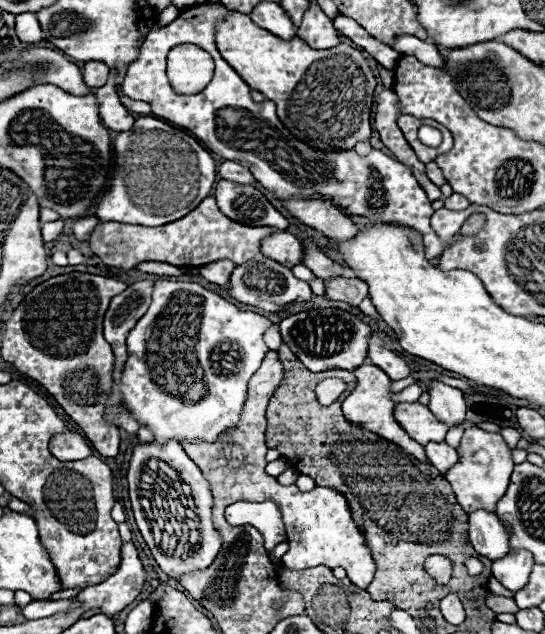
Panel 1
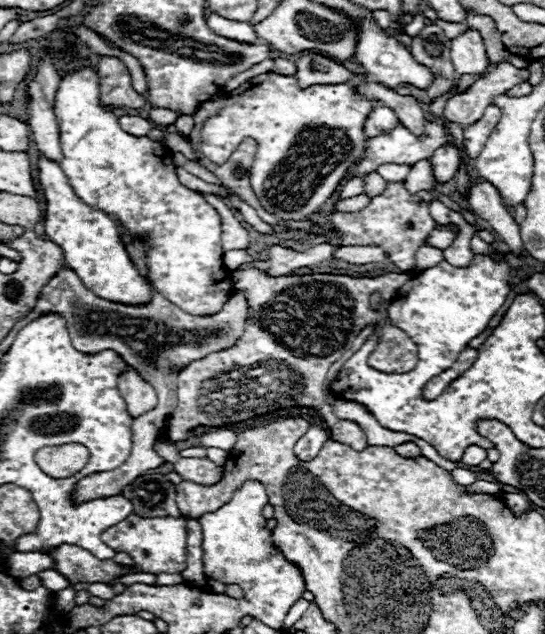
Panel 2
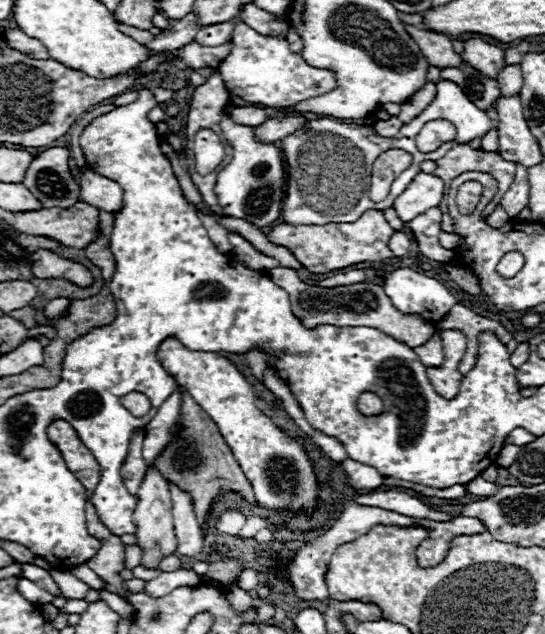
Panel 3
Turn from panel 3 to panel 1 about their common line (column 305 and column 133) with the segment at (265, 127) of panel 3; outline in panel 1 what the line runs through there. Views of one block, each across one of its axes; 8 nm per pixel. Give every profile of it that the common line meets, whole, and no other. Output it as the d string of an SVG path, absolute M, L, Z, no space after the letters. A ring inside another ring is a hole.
M112 68L110 76L108 76L108 82L102 88L96 90L96 100L100 104L102 122L110 130L126 132L126 130L130 130L134 126L134 116L120 104L120 98L116 94L116 84L114 84L116 74L118 74L118 70Z

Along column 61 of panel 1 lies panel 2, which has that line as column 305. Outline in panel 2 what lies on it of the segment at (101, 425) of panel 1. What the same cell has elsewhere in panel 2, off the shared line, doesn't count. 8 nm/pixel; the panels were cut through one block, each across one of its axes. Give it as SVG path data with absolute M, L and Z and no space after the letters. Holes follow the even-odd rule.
M258 268L232 270L232 290L244 292L250 308L244 334L232 348L212 352L178 370L178 406L166 420L168 438L178 442L188 438L196 426L226 426L278 408L312 406L328 424L332 440L354 450L364 450L368 446L364 430L350 420L334 416L324 388L326 374L332 362L350 350L358 332L372 322L376 322L374 330L380 336L382 364L388 364L392 372L408 372L416 366L418 352L410 336L378 320L368 310L372 292L378 290L386 298L394 296L410 278L412 272L352 278L334 274L268 276L266 270ZM250 372L254 372L254 376L250 376ZM200 398L206 398L206 402L202 404Z

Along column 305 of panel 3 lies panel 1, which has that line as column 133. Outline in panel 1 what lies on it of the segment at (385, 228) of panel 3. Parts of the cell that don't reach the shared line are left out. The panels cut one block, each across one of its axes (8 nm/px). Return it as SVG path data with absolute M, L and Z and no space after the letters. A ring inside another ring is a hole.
M208 196L194 212L166 226L134 226L122 222L98 222L90 234L90 248L104 264L122 270L132 270L140 262L168 262L174 266L204 266L216 260L232 260L244 264L260 254L260 244L266 236L278 232L272 226L244 226L220 212L216 200Z

